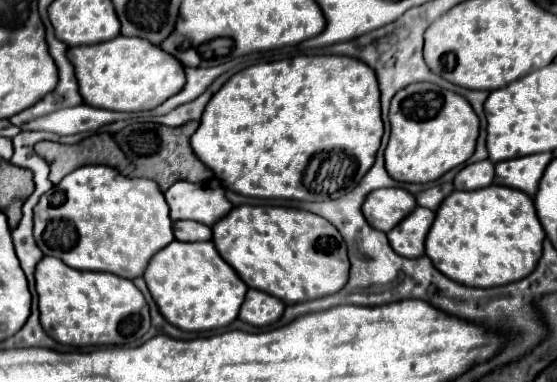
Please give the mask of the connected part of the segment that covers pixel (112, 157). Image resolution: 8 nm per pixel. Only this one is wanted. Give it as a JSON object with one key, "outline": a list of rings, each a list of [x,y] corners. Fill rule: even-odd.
{"outline":[[[96,133],[76,145],[60,145],[52,141],[40,141],[34,145],[36,153],[44,157],[50,165],[50,181],[58,185],[62,177],[72,173],[82,165],[104,163],[108,167],[118,169],[120,173],[130,173],[132,165],[126,155],[120,151],[116,141],[112,141],[110,133]]]}

